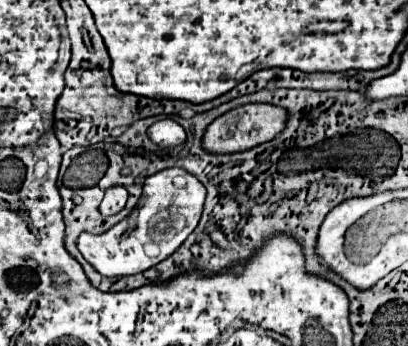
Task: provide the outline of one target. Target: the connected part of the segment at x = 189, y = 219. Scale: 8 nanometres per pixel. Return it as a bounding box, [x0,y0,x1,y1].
[78,167,204,277]

